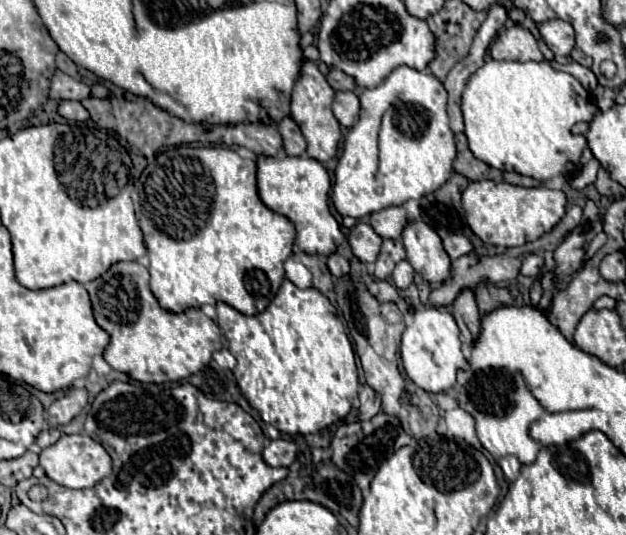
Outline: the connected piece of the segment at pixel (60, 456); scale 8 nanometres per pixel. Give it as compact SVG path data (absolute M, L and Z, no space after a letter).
M63 433L57 443L41 451L39 463L45 467L47 477L51 477L55 483L69 487L69 489L93 487L97 481L101 481L103 477L111 473L111 455L105 451L101 443L93 441L85 433L73 433L73 435Z

